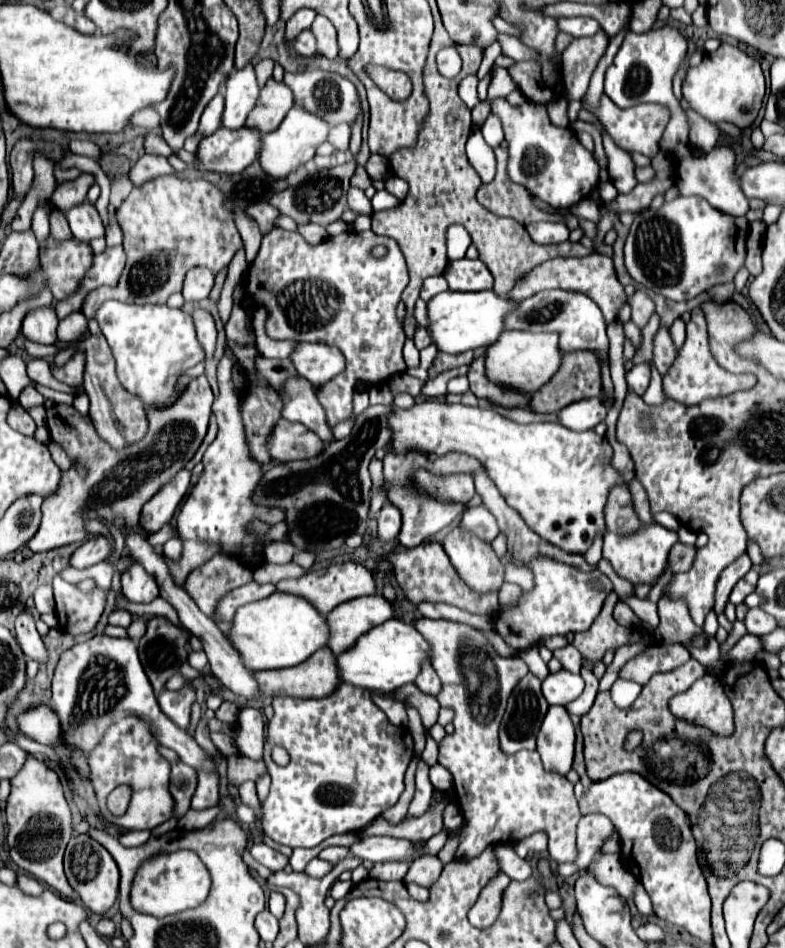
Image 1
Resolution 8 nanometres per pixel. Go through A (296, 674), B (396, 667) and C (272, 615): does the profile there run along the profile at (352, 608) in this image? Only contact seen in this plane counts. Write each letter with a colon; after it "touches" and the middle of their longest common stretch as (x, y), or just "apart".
A: touches (331, 650)
B: touches (363, 634)
C: touches (328, 630)

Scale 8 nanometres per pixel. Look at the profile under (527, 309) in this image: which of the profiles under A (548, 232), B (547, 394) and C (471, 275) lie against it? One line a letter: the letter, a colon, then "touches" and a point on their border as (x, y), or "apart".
A: apart
B: touches (597, 359)
C: apart

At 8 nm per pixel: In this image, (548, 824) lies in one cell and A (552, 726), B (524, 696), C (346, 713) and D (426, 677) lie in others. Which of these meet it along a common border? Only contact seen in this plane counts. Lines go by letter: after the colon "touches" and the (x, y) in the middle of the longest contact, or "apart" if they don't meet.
A: touches (544, 767)
B: touches (502, 719)
C: apart
D: touches (437, 675)

